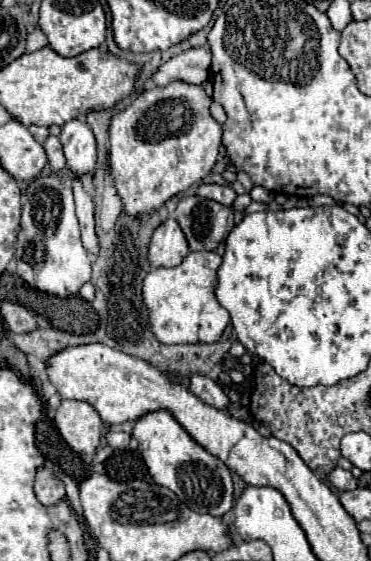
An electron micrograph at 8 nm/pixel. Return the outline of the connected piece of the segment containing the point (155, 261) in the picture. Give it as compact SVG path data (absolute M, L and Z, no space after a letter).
M174 217L160 223L148 245L148 261L152 267L176 267L190 253L186 237Z

